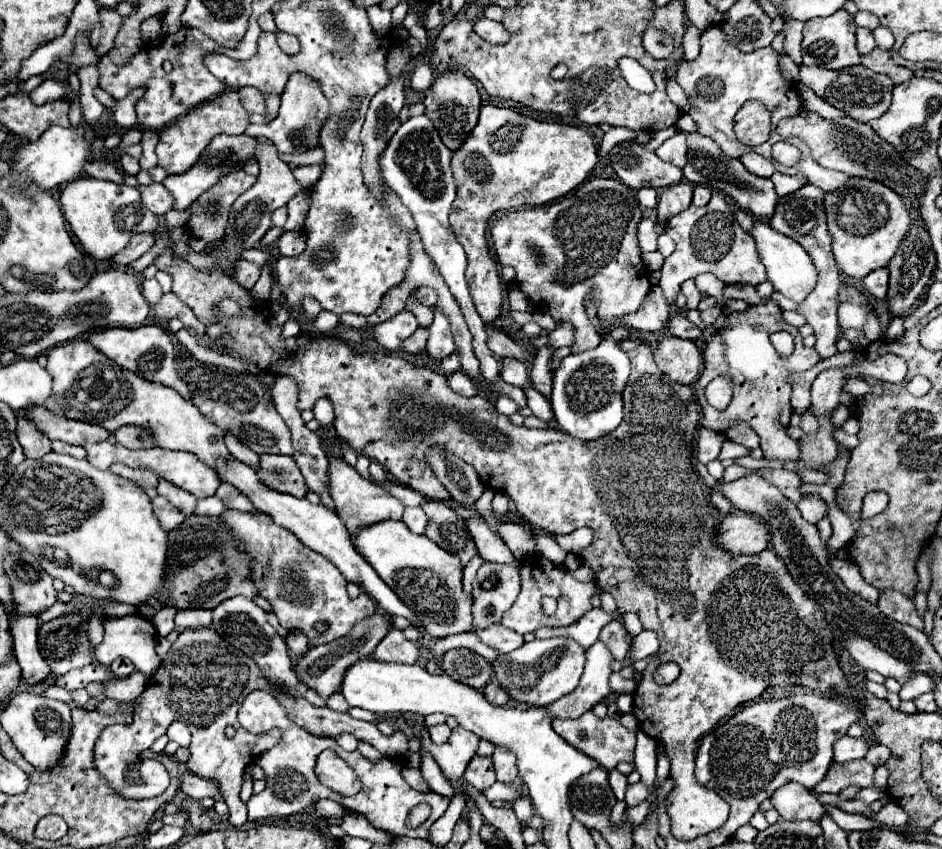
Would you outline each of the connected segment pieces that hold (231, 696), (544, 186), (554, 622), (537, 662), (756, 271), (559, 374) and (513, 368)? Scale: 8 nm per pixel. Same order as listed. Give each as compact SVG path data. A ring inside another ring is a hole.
M186 629L180 633L168 655L164 657L160 669L148 679L148 687L140 697L136 707L136 717L130 725L110 725L102 731L96 743L96 767L116 787L122 795L132 795L134 799L148 799L161 795L169 785L170 778L165 766L157 759L147 759L140 763L138 779L128 779L132 763L138 763L140 753L160 737L172 721L184 721L192 733L188 771L204 777L216 779L220 795L224 797L230 813L228 819L234 827L246 823L246 805L240 799L244 767L250 765L260 749L250 749L250 743L256 741L248 731L242 731L238 723L238 709L246 695L254 689L260 689L266 679L260 679L258 665L246 657L236 647L228 645L214 629ZM232 725L236 735L226 737L226 727Z
M490 105L482 107L478 125L470 133L470 145L460 145L452 153L450 165L452 165L456 185L458 185L458 195L452 203L450 225L452 225L456 239L462 243L468 255L466 281L468 281L468 289L474 299L474 305L480 311L480 317L484 323L490 323L492 319L496 319L502 307L500 269L498 269L498 263L492 259L488 243L486 243L488 219L496 215L498 211L518 209L522 205L544 205L548 201L554 201L570 193L592 173L596 163L598 163L596 145L590 139L590 135L580 127L530 117L524 121L524 117L512 109L500 109L500 107L490 107Z
M532 557L528 561L522 563L522 591L516 599L516 603L506 611L506 615L502 617L502 625L516 631L516 633L532 633L542 625L550 625L550 627L564 627L564 625L572 625L574 621L578 621L584 613L588 613L592 609L590 599L596 593L596 585L594 583L580 583L576 581L568 571L564 571L562 567L554 565L552 561L544 561L542 557ZM542 597L554 597L558 601L558 609L554 615L546 615L542 611Z
M532 639L492 661L492 673L506 693L524 705L550 705L578 687L586 649L574 639Z
M718 193L712 195L706 207L690 205L686 211L672 217L666 223L666 233L676 241L676 251L664 261L660 269L662 277L658 283L668 305L674 305L680 293L680 285L700 273L712 273L722 283L760 285L766 281L766 267L762 267L762 261L758 259L752 235L738 225L730 211L730 203L726 203L726 199Z
M619 326L604 335L604 341L590 351L584 353L576 353L576 355L568 355L566 359L562 359L562 365L558 371L554 371L554 389L552 389L552 409L554 409L554 417L558 421L558 427L562 431L566 431L568 435L582 439L582 441L596 441L608 433L612 433L620 423L622 423L622 389L626 385L626 379L630 375L630 359L628 355L624 355L618 347L618 341L628 338L630 334L629 328Z
M504 359L502 361L502 371L500 371L502 379L510 385L516 385L516 387L528 387L530 385L530 375L528 375L528 369L522 361L518 359Z

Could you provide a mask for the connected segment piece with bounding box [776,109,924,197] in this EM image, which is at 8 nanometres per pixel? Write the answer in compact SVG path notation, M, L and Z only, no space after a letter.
M802 109L796 117L782 119L778 123L776 131L784 139L786 137L800 137L802 141L806 141L806 145L810 147L812 159L820 167L826 167L826 169L832 169L832 171L842 171L850 177L856 175L856 177L866 177L866 179L880 181L886 187L890 187L892 191L896 191L900 197L910 197L910 195L920 197L924 193L924 183L920 179L920 171L914 171L914 167L910 167L894 151L894 147L890 147L890 143L880 139L868 123L858 123L848 115L844 115L836 123L836 121L822 119L818 113Z

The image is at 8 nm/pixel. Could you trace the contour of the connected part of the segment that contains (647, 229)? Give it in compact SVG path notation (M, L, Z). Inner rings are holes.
M642 219L640 225L638 225L638 243L640 243L642 253L646 253L646 251L656 251L656 249L658 249L656 239L658 239L658 235L656 235L656 231L654 231L654 221Z

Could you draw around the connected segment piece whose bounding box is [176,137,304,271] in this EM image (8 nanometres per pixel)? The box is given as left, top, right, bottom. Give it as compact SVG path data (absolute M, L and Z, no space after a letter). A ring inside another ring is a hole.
M258 137L258 149L256 149L256 159L260 163L260 175L258 181L242 195L236 199L230 219L228 219L228 227L226 227L226 237L220 241L220 245L206 249L202 253L194 253L192 249L188 249L188 243L178 243L178 255L182 255L182 259L186 259L188 263L192 263L194 267L198 267L200 271L210 269L212 265L230 271L234 267L234 263L240 259L240 253L252 247L260 245L260 239L264 237L264 233L270 229L268 227L268 219L272 215L274 209L286 205L292 197L296 197L300 191L304 191L304 187L294 179L290 167L286 163L282 163L278 159L276 147L270 143L270 139L266 137Z

